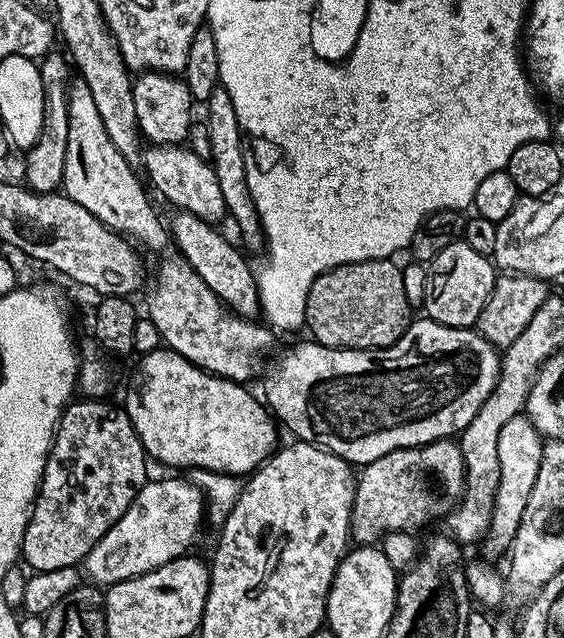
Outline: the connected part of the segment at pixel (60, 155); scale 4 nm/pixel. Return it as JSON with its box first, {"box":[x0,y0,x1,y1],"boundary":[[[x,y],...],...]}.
{"box":[25,51,72,193],"boundary":[[[51,51],[41,58],[42,82],[44,83],[44,123],[40,135],[31,149],[25,150],[25,184],[36,193],[52,193],[61,186],[64,175],[64,159],[68,151],[68,82],[72,77],[72,65],[61,52]]]}

